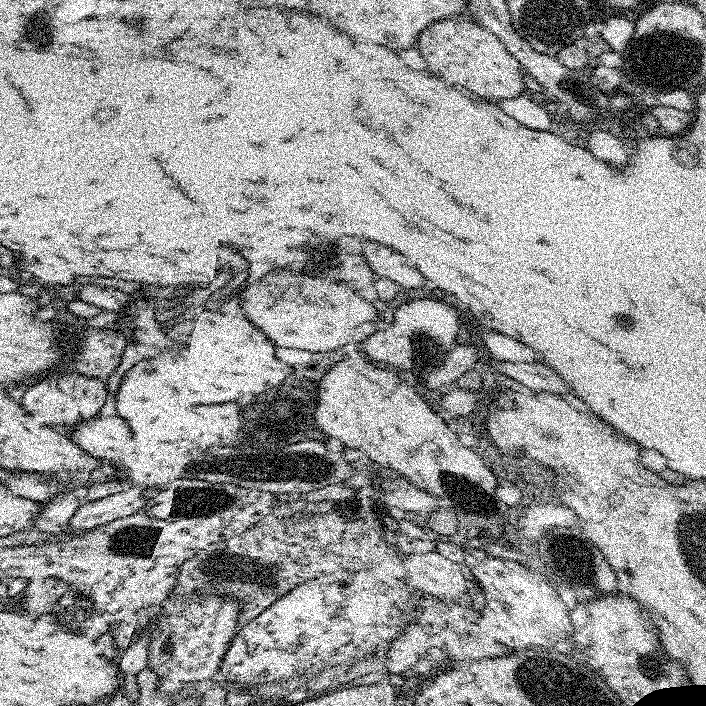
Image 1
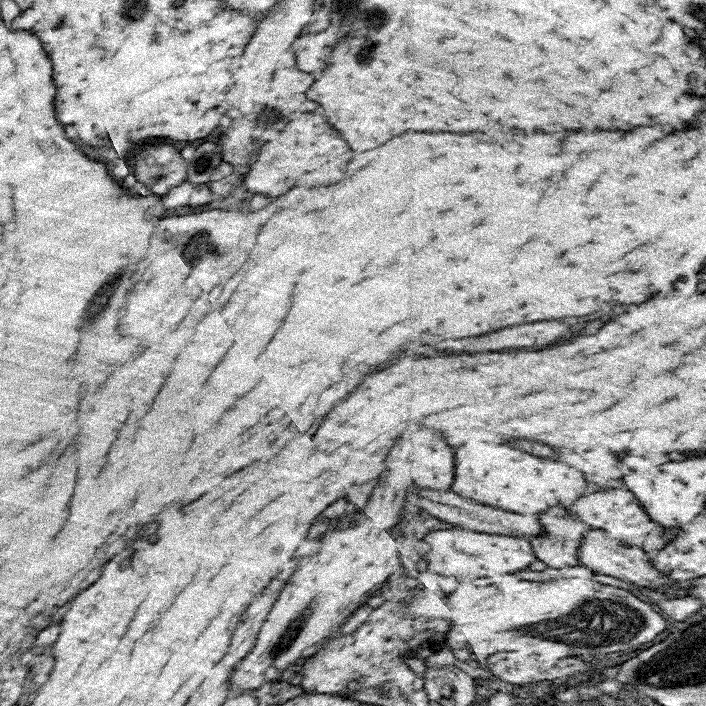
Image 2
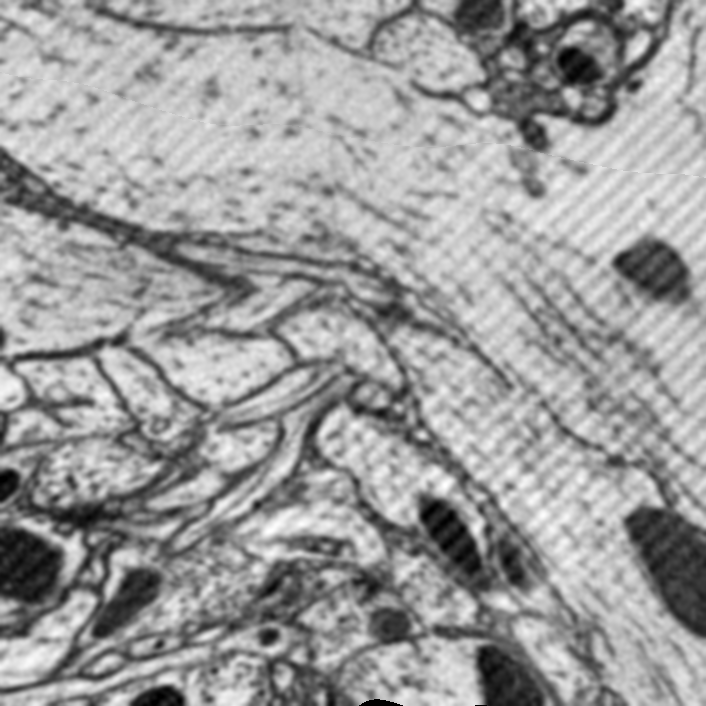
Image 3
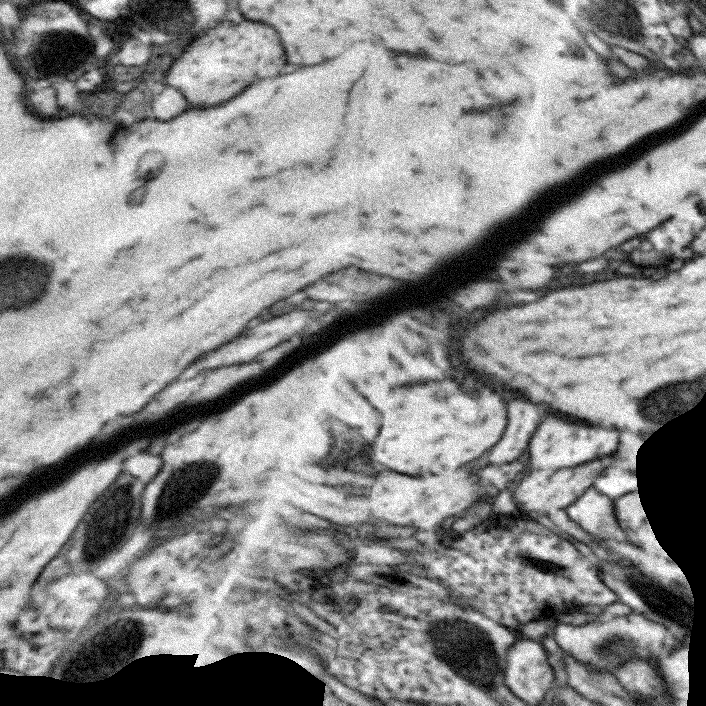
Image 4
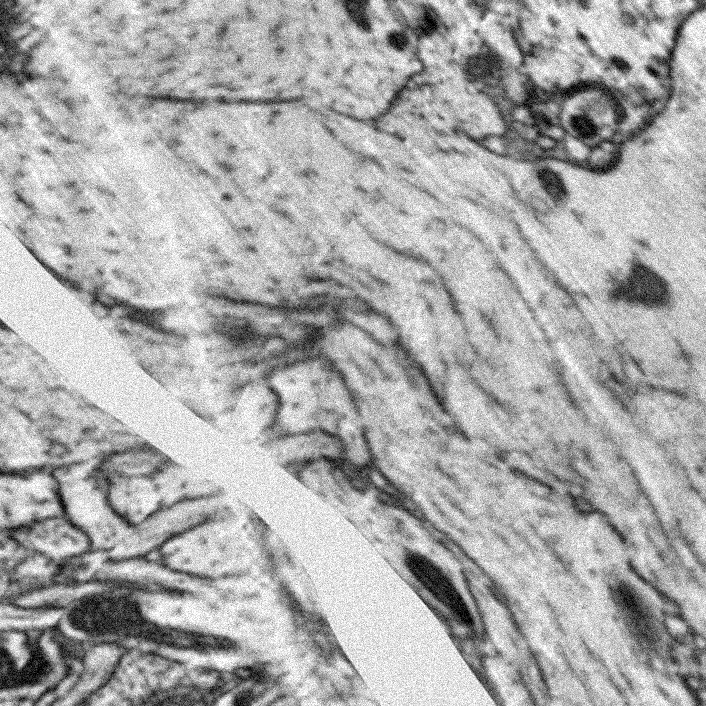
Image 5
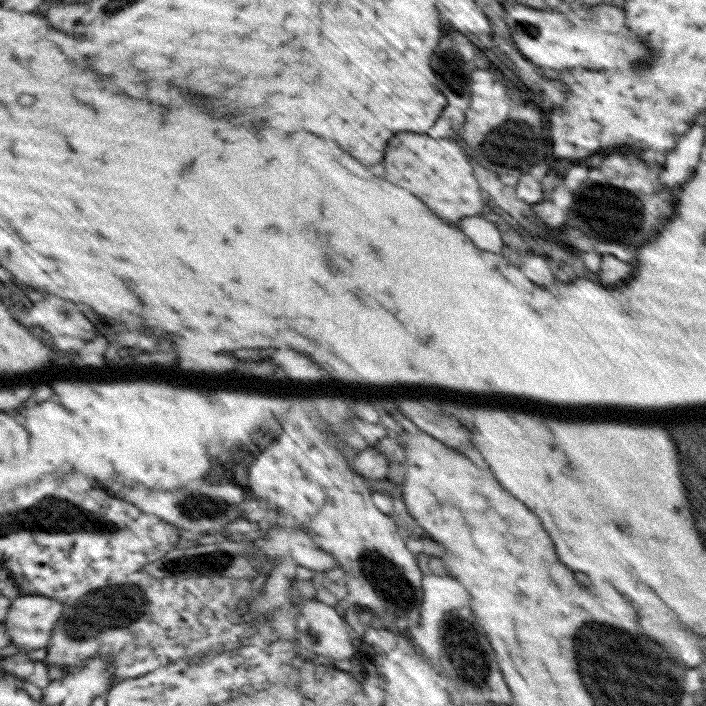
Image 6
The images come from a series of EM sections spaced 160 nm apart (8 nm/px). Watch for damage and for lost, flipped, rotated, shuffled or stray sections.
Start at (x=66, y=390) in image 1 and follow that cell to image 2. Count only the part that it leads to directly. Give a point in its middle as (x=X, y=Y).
(x=673, y=498)

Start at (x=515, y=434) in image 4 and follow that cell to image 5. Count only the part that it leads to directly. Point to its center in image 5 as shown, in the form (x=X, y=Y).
(x=87, y=507)

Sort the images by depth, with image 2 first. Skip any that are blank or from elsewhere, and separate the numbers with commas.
2, 5, 3, 4, 6, 1

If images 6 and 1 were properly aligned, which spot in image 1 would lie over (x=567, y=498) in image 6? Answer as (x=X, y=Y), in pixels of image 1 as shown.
(x=634, y=402)

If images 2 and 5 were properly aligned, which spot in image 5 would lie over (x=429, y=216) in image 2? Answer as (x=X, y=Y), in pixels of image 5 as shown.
(x=290, y=185)

